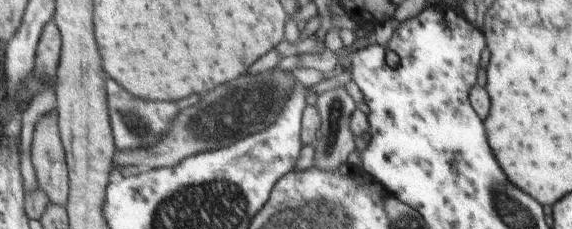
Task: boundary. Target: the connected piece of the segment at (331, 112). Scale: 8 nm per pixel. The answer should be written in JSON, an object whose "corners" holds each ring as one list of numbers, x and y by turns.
{"corners":[[343,86,326,91,313,99,321,117,319,136,312,142,313,167,320,171,336,171,342,164,347,163,349,154,355,147,354,134,350,129,350,116,356,109,356,103]]}

